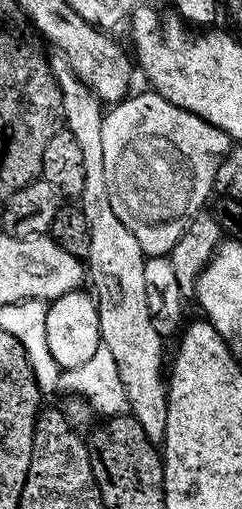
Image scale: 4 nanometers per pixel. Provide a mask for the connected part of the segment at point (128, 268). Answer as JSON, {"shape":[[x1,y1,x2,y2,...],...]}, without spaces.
{"shape":[[56,53,53,54,50,59,50,66,52,69,52,76,55,77,56,83,60,86,60,92,62,93,62,105,64,106,64,118,66,120,66,128,70,131,70,133,74,133,74,137,76,141,78,141,79,148,82,149,82,162,85,169,85,184,82,187,82,191,78,198,78,206,80,208,80,212,84,214,86,217,86,225,90,225,90,253,88,254,88,258,86,260,86,271,88,274,89,282,94,287,92,288,94,298,97,302,97,307,99,309,99,331,100,331,100,340,103,345,108,347,108,351,111,352,114,361,116,362,116,367,118,369,118,374,120,375,120,379,122,381,122,385,124,385,125,393,127,395,127,401,129,405,129,412,132,416,139,421,140,425,142,425,142,429,146,432,146,436,149,441,155,445,163,444,165,437,165,427,166,427,166,409,168,408,168,396,167,396,167,384,164,378,164,370,162,371,162,343,164,343,164,337,160,335,154,327,154,323,150,318,150,309,147,302,146,296,146,277,145,277,145,269,144,269,144,260,146,258,144,250,142,249,142,245,138,245,138,241,134,238,134,233,130,233,130,229,126,229,126,225,122,225,122,221,118,221,118,217,114,213,113,207,110,205,110,193,106,193,106,165,102,161,102,121,104,120,105,108,102,106,99,99,97,99,96,94,88,88,80,80,78,76,72,72,72,66,65,61,63,55]]}

